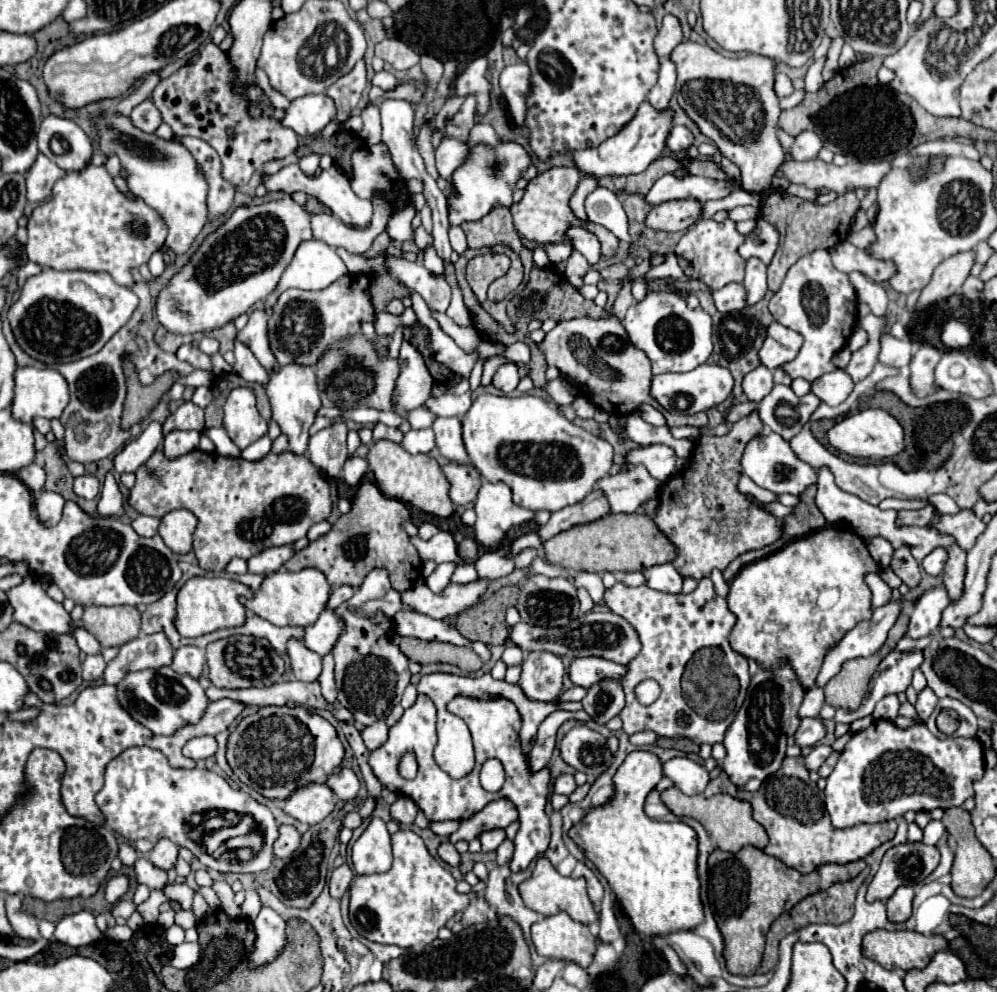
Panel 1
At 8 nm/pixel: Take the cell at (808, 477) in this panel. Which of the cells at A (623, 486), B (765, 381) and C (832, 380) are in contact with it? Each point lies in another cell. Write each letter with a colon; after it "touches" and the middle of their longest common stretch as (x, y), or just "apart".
A: apart
B: apart
C: apart

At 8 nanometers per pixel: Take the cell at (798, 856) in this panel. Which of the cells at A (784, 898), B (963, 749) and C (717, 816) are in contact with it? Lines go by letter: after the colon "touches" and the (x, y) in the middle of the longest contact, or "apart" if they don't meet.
A: touches (814, 869)
B: touches (847, 827)
C: touches (751, 807)

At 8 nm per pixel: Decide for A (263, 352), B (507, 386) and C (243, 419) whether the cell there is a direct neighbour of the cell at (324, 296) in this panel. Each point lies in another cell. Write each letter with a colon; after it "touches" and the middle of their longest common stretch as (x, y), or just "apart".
A: touches (269, 340)
B: apart
C: apart

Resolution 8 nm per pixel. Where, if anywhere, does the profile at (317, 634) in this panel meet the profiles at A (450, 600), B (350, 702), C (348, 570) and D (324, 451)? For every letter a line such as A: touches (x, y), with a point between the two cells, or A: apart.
A: apart
B: touches (343, 628)
C: apart
D: apart

